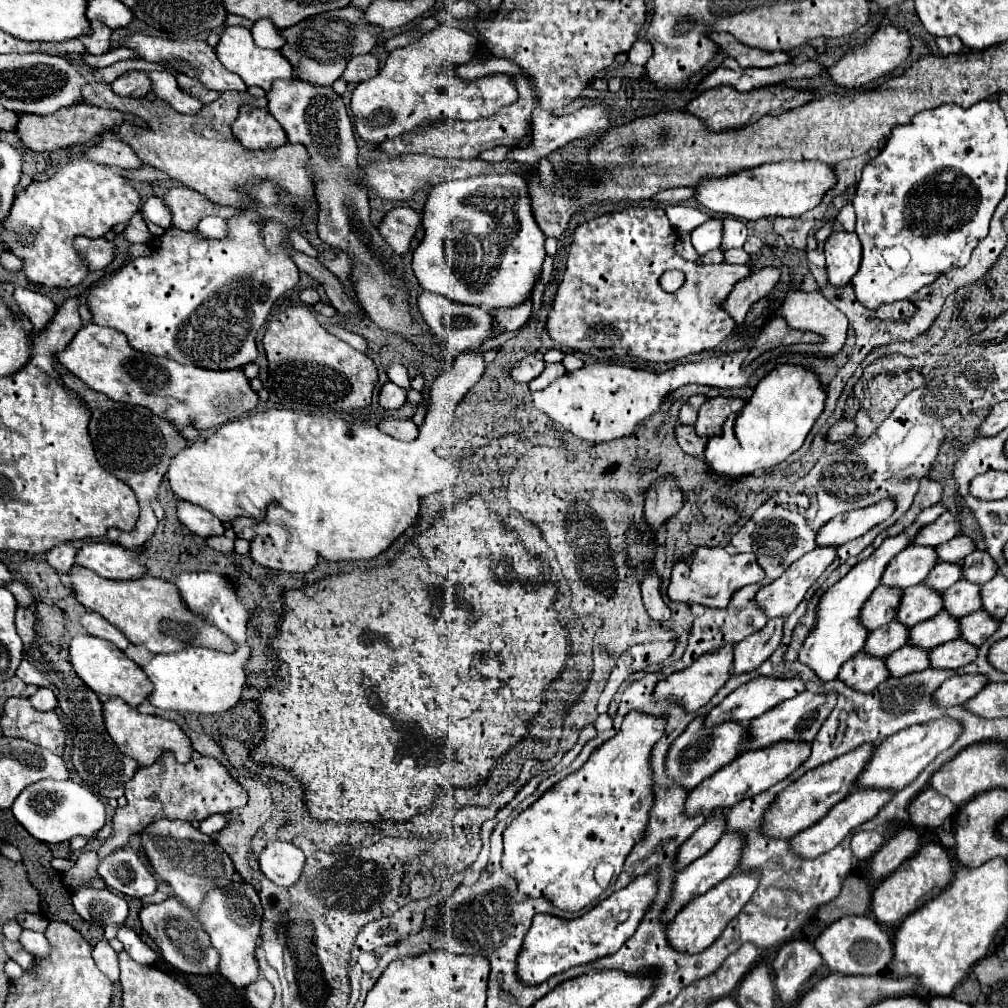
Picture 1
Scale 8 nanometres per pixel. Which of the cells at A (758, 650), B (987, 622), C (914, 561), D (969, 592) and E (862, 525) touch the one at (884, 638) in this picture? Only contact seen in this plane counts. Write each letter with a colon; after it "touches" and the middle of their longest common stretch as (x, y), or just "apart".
A: apart
B: apart
C: apart
D: apart
E: apart

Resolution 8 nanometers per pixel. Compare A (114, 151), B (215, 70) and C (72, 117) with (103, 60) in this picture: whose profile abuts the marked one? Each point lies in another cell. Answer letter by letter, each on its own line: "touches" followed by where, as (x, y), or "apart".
A: apart
B: touches (128, 48)
C: apart

